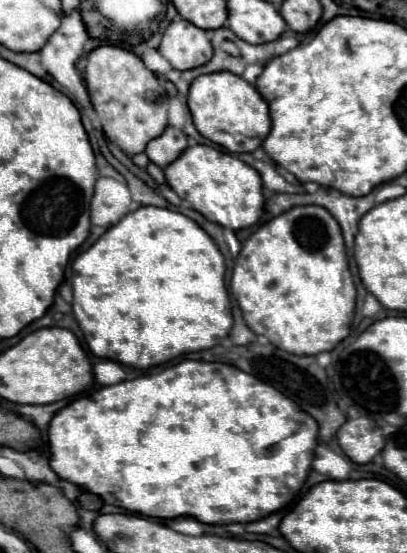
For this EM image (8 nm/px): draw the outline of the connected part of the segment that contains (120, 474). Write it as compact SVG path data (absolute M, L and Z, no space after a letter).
M181 361L177 365L165 367L155 375L143 375L131 381L121 381L117 385L95 389L71 401L67 407L59 409L49 423L49 465L65 481L75 483L95 495L105 503L123 507L127 511L141 513L155 519L173 519L173 517L193 517L201 523L251 523L263 519L281 507L285 507L301 489L313 459L313 449L317 445L317 423L307 415L295 401L279 393L275 387L259 381L257 377L225 363L205 363L205 361Z

